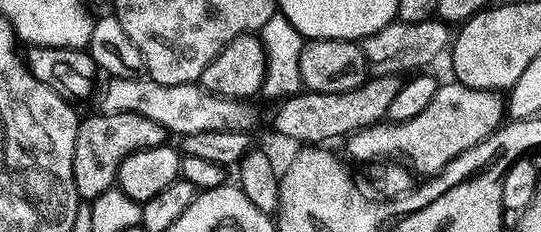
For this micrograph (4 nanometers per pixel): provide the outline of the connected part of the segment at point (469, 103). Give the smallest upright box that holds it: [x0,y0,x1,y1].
[349,84,507,176]

